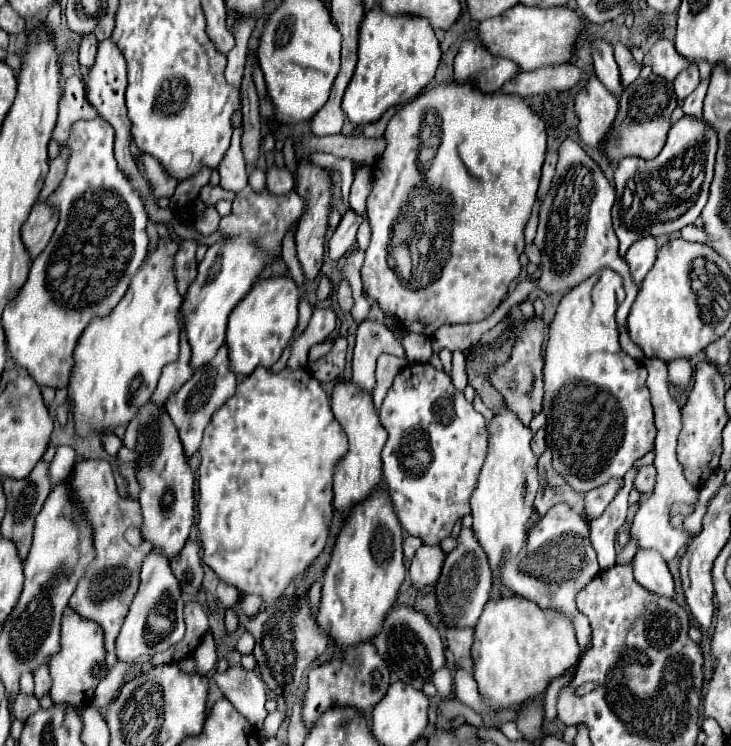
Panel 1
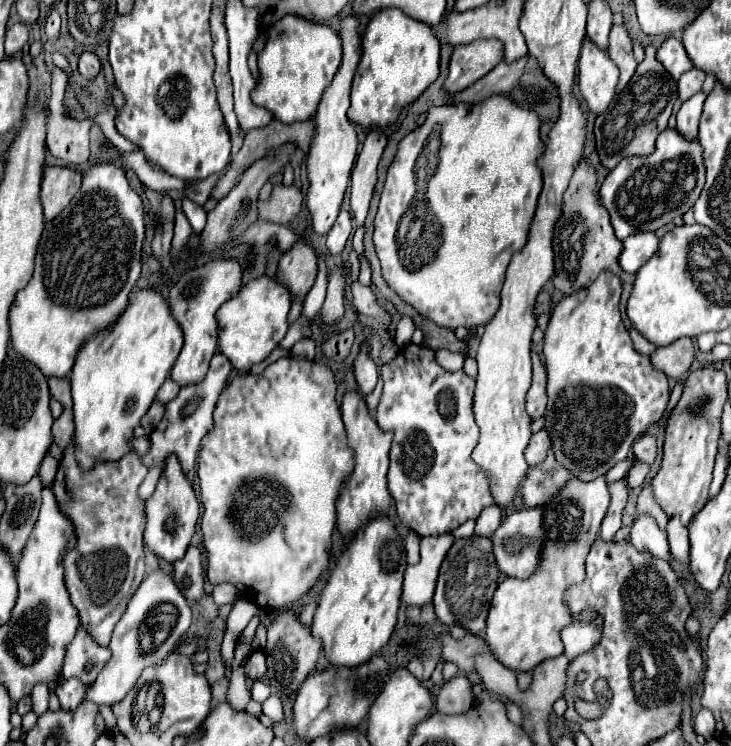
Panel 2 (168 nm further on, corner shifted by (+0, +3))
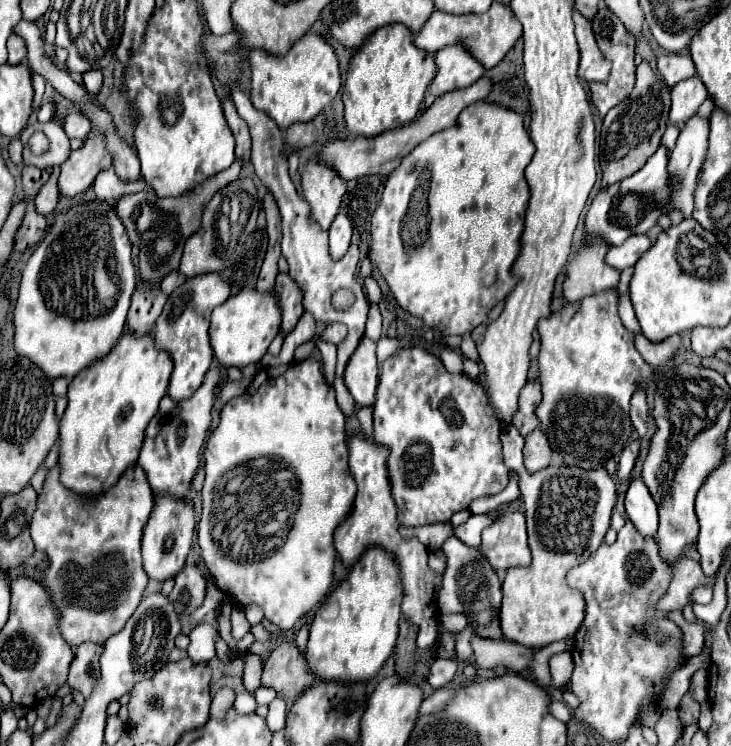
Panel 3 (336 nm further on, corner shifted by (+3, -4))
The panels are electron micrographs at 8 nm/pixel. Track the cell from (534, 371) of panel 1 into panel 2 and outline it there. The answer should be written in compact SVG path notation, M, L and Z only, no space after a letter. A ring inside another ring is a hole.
M531 352L531 360L533 360L533 384L527 392L527 414L531 416L531 420L537 420L543 416L545 404L547 404L547 396L545 396L547 374L545 374L543 362L535 352Z

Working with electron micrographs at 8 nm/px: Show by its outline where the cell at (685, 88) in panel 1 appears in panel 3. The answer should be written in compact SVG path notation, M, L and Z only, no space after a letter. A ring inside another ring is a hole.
M698 75L692 79L680 81L672 87L672 107L670 107L670 121L672 123L686 123L692 115L698 113L698 107L706 101L708 91Z

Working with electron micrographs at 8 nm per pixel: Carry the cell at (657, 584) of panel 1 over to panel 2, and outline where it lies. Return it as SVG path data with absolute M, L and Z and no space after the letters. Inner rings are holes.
M639 516L631 526L631 544L641 554L651 554L659 560L671 562L671 552L667 544L667 536L657 528L655 520L649 516Z

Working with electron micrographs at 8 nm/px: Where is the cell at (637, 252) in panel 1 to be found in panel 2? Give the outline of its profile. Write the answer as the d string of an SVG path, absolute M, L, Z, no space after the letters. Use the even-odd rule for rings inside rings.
M639 232L635 236L629 236L623 240L623 252L621 252L621 266L627 274L635 274L649 258L657 252L659 238L655 232Z

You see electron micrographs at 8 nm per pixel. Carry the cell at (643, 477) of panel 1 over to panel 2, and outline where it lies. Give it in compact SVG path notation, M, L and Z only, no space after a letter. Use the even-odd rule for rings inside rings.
M651 434L643 436L643 440L637 440L633 444L633 454L637 462L645 462L647 466L651 466L655 462L657 456L657 446L655 446L655 438Z

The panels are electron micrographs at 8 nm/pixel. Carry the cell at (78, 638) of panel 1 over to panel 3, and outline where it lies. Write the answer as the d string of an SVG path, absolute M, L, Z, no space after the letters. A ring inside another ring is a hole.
M86 641L76 649L76 657L70 665L68 683L74 691L80 691L84 697L90 697L96 681L100 679L100 659L102 645Z

